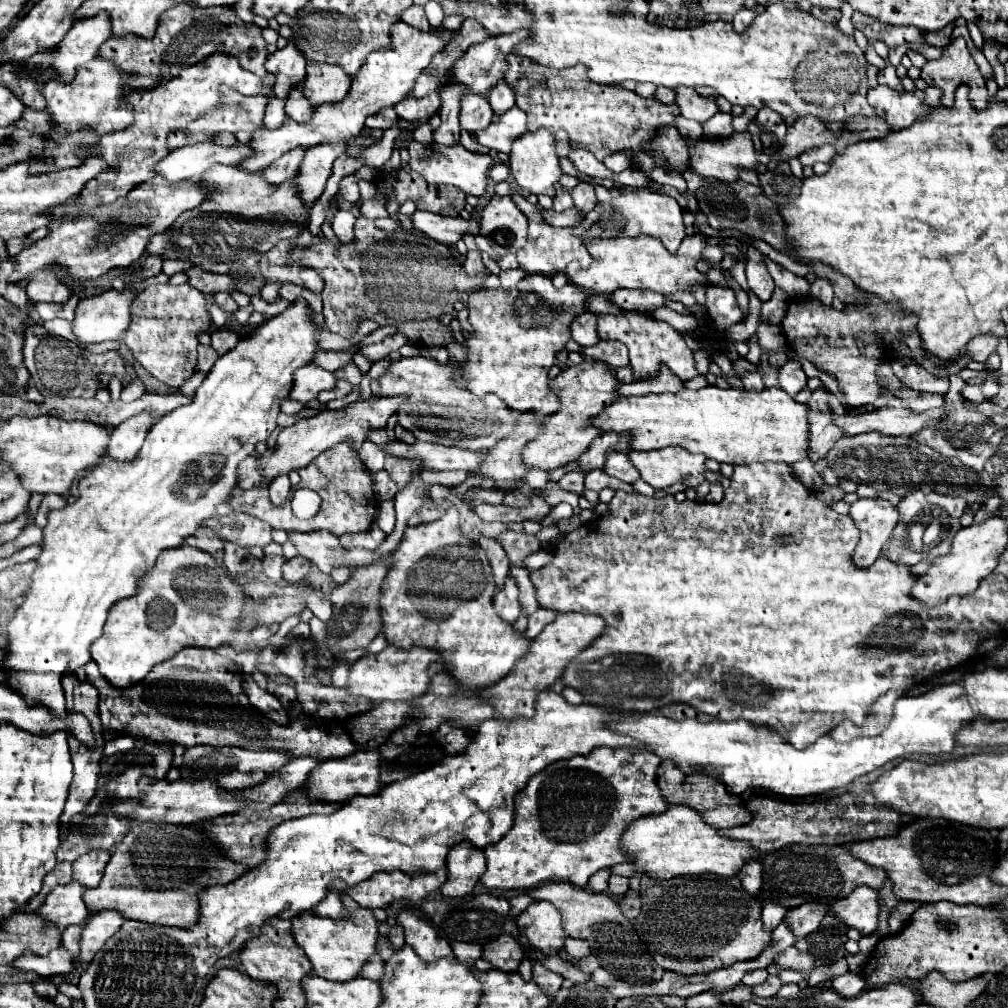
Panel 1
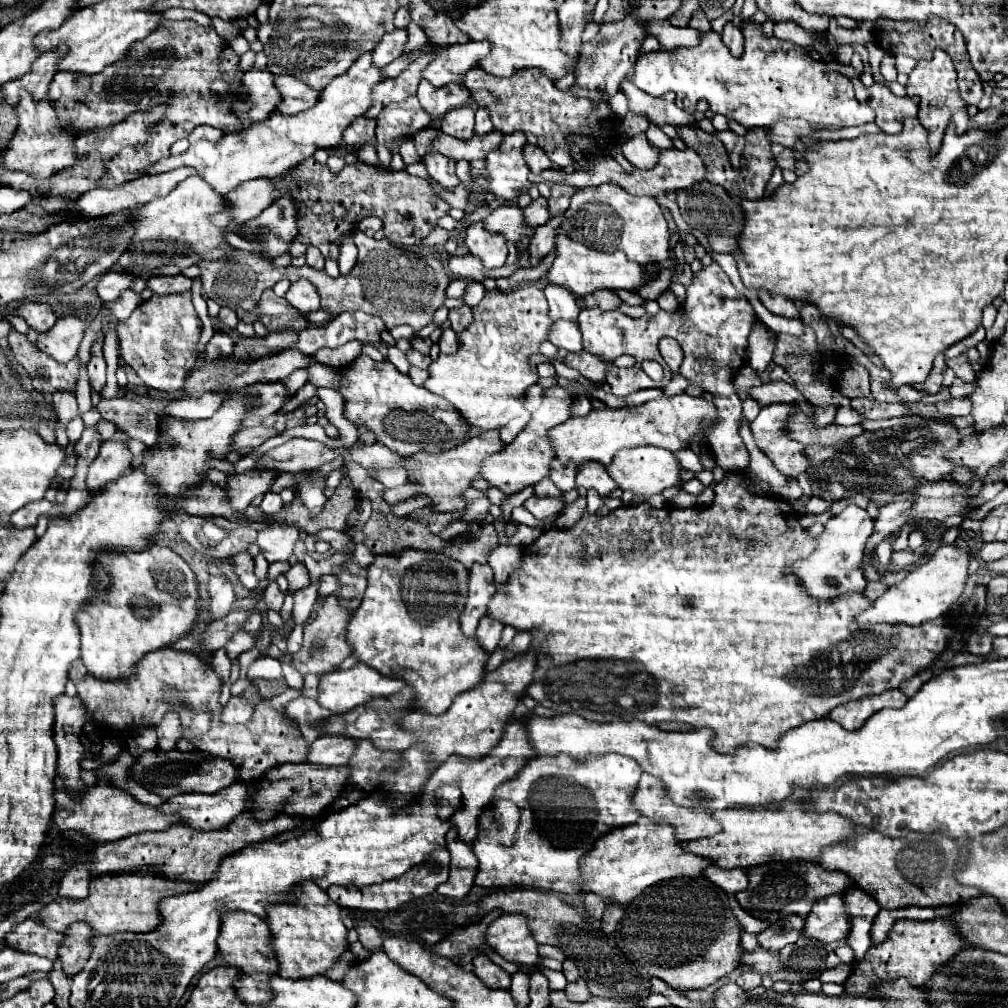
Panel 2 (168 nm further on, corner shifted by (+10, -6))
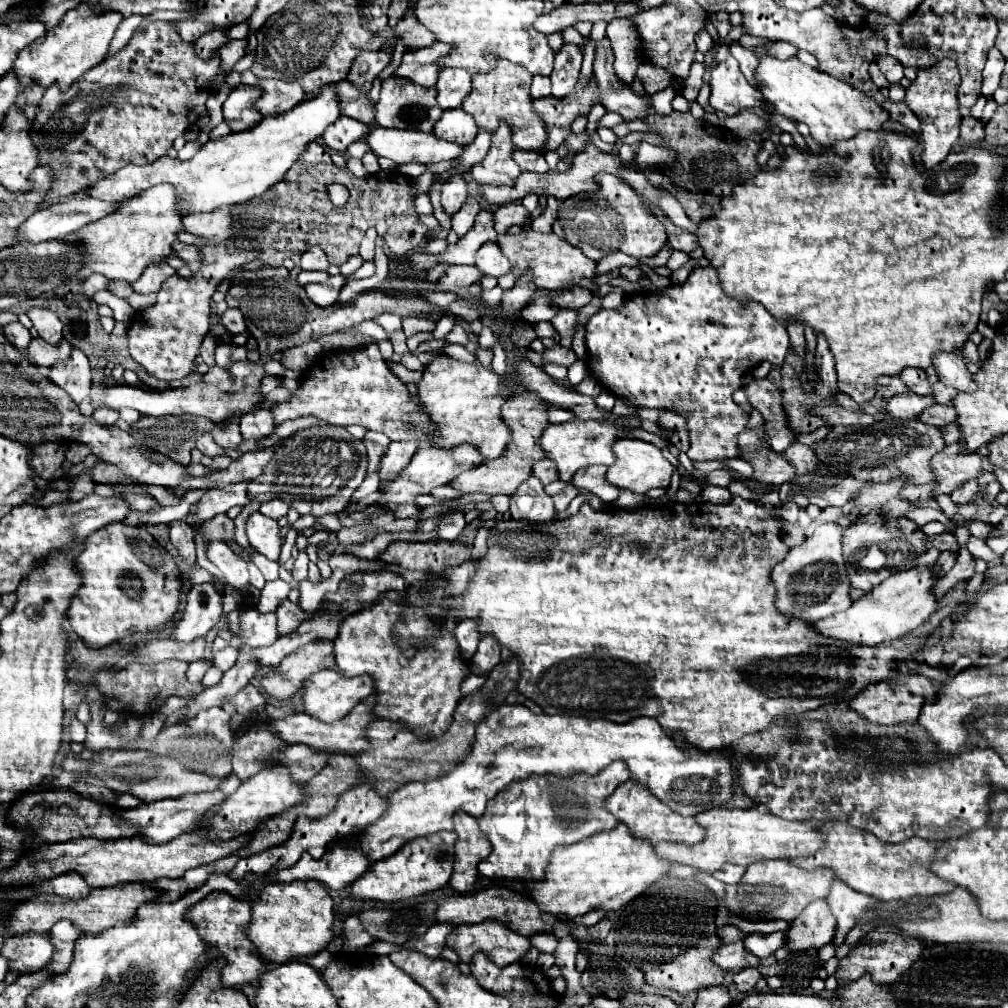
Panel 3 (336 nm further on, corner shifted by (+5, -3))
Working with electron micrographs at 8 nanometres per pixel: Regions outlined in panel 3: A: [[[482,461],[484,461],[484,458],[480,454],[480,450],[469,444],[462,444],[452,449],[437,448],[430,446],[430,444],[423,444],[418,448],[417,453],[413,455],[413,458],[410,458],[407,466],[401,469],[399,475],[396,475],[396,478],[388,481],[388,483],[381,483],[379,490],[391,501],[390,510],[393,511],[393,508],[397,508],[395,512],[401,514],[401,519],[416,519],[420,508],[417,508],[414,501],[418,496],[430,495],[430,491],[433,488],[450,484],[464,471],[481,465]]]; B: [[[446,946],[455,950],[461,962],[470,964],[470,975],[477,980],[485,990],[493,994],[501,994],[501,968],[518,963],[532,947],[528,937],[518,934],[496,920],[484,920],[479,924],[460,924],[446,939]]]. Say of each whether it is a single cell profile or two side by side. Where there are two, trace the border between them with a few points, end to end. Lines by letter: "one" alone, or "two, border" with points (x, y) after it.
A: one
B: two, border (470, 963), (473, 955), (476, 952), (481, 952), (500, 966)

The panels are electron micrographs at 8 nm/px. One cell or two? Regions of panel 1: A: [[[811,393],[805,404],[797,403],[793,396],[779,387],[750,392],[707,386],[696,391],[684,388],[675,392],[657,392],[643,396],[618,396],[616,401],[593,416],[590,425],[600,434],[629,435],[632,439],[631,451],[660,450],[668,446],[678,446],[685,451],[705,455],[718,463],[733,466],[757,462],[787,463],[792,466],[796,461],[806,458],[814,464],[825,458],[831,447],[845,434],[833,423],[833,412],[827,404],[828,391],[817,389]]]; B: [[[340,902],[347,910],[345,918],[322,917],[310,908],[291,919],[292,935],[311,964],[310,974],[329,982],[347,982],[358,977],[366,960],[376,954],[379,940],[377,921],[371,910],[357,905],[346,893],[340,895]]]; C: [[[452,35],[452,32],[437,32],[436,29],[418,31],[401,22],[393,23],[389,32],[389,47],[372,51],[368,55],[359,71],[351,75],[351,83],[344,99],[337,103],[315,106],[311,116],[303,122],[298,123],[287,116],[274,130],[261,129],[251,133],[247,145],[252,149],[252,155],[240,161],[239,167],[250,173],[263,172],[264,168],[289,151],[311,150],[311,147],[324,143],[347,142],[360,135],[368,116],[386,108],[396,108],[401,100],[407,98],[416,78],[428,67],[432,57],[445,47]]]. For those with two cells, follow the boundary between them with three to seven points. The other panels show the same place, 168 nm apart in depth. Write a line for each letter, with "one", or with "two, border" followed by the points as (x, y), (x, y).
A: two, border (805, 403), (808, 433), (807, 457)
B: one
C: one

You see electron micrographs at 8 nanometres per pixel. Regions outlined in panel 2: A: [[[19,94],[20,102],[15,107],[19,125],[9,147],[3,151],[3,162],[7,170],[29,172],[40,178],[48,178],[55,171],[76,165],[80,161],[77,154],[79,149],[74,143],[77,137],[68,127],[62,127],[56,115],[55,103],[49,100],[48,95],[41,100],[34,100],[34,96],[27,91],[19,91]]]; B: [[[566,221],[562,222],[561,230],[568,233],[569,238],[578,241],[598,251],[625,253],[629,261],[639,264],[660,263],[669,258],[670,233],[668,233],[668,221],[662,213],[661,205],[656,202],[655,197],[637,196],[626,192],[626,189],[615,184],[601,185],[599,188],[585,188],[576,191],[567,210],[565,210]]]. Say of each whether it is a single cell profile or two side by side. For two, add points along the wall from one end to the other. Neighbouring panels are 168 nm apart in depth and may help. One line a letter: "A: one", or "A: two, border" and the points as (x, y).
A: one
B: one

